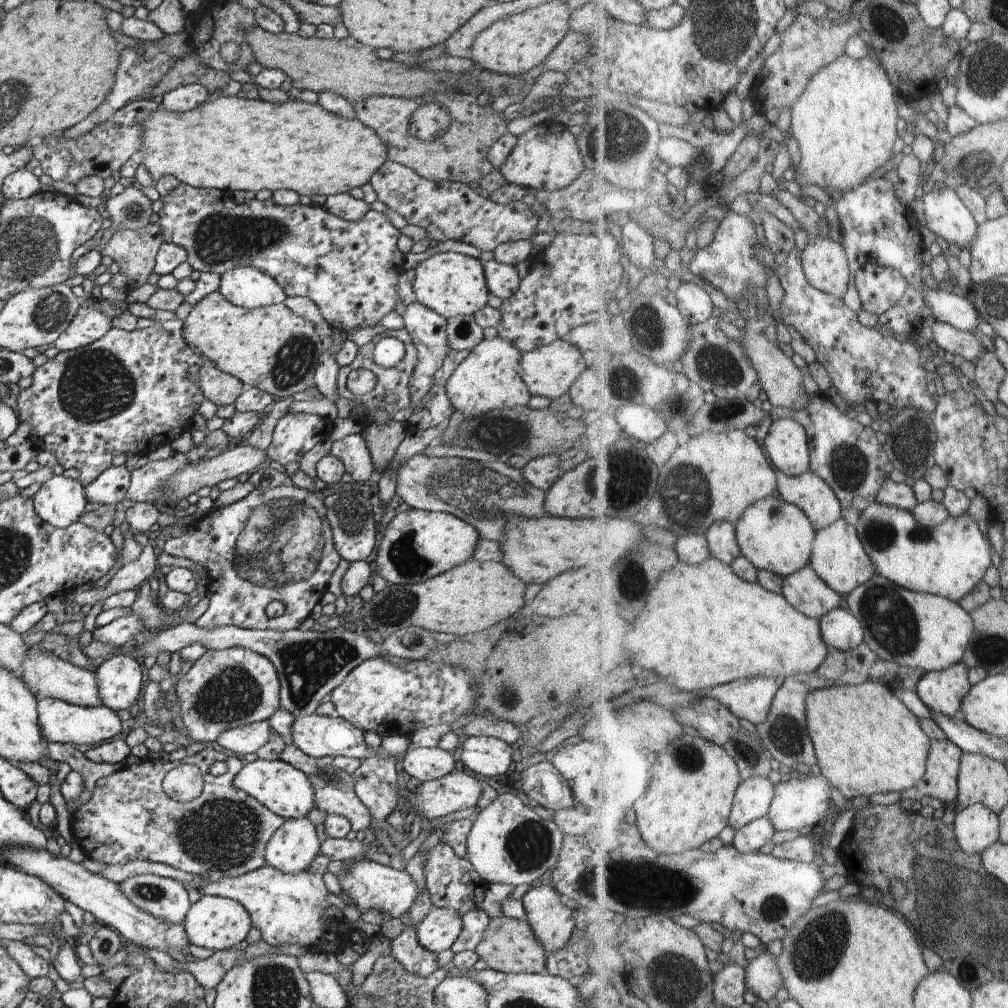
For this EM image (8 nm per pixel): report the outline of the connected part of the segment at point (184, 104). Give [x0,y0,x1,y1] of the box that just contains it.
[160,84,210,113]

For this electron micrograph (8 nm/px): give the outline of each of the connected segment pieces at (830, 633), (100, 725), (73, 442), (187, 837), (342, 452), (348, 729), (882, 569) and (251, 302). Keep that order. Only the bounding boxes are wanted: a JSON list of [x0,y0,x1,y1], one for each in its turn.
[[821,607,867,651],[37,697,122,744],[15,319,206,486],[72,746,285,882],[330,433,375,482],[291,713,376,760],[858,501,999,602],[218,267,288,309]]

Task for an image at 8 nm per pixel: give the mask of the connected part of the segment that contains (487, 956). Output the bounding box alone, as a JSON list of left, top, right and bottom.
[475,915,548,973]

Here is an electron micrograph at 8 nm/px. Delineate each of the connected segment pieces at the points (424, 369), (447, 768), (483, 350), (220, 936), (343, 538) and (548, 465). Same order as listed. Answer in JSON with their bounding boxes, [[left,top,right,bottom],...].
[[402,300,450,408],[402,747,456,782],[446,336,532,418],[183,895,253,951],[324,492,376,561],[520,455,562,492]]

